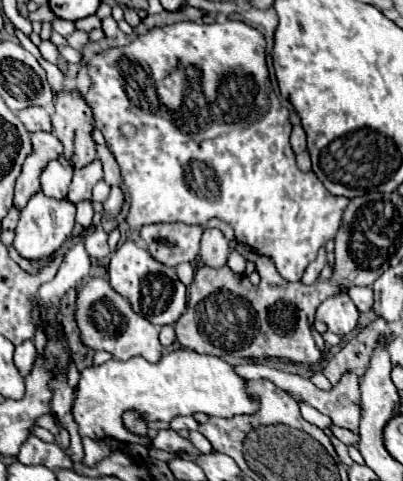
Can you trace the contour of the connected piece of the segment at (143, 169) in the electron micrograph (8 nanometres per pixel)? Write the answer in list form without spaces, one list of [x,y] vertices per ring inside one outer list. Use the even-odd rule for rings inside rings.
[[[230,19],[226,23],[210,25],[184,21],[154,27],[126,47],[108,47],[90,57],[86,69],[92,87],[84,99],[92,109],[96,127],[106,137],[106,147],[120,165],[122,183],[128,187],[130,195],[126,223],[132,229],[168,221],[206,225],[208,219],[216,217],[234,229],[238,243],[252,247],[258,255],[270,257],[284,279],[298,281],[316,259],[318,249],[328,239],[334,239],[350,199],[330,195],[312,171],[302,173],[296,167],[294,151],[288,141],[292,131],[288,109],[280,105],[278,96],[270,90],[268,71],[232,71],[222,63],[210,67],[210,61],[236,61],[234,55],[264,55],[264,49],[264,35],[244,21]],[[190,97],[196,97],[196,109],[190,107]],[[124,123],[134,125],[134,137],[124,137],[120,133]]]

